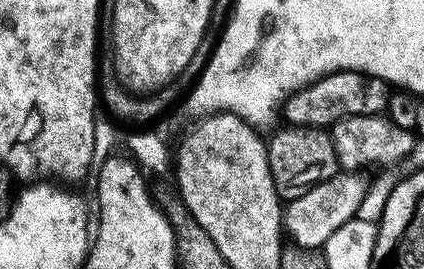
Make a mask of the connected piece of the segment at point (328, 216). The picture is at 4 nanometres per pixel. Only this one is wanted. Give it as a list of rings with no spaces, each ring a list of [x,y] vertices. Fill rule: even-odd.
[[[337,174],[312,186],[285,205],[282,222],[285,231],[290,232],[299,247],[303,249],[323,247],[336,229],[357,215],[368,187],[367,179],[364,180],[362,177],[364,176],[360,174]]]

